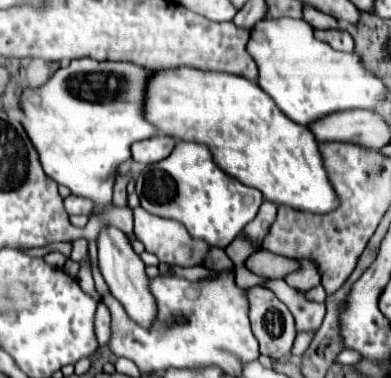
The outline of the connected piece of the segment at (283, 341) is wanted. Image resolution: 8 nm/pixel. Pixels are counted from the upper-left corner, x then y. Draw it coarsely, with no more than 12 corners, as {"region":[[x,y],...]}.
{"region":[[262,285],[248,289],[252,333],[270,359],[290,355],[290,309]]}

